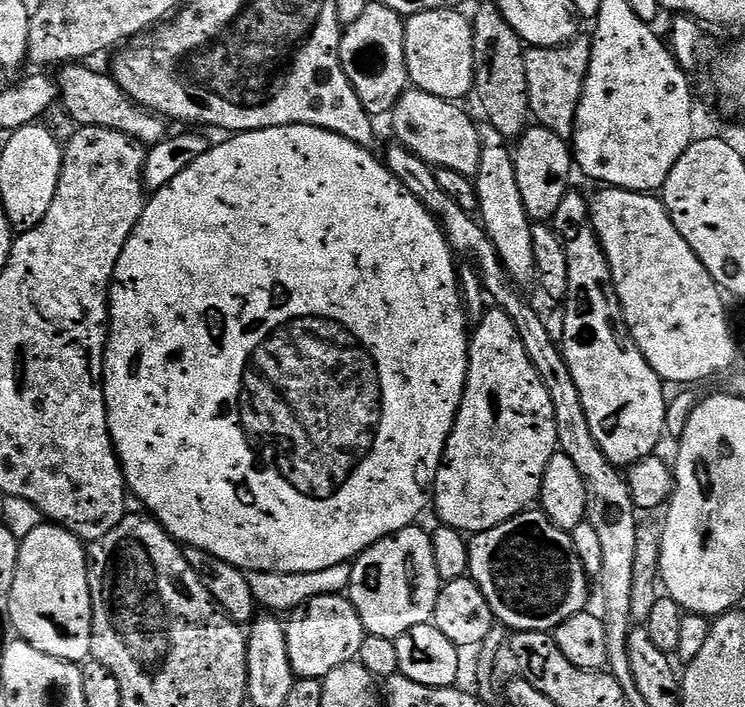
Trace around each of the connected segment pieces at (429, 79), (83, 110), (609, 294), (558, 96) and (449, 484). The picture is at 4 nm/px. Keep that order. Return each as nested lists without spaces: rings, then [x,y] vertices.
[[[446,8],[416,12],[407,17],[404,26],[409,81],[419,91],[453,102],[463,101],[463,96],[468,91],[472,92],[476,83],[473,21],[462,13],[460,10]]]
[[[76,62],[65,67],[65,72],[58,76],[58,87],[62,97],[62,104],[68,107],[68,112],[80,126],[95,126],[97,128],[114,128],[134,136],[145,145],[151,146],[164,139],[163,115],[157,114],[153,109],[137,102],[126,92],[111,75],[103,76],[92,68],[84,68],[83,63]]]
[[[592,226],[578,229],[572,237],[567,237],[566,245],[569,258],[569,292],[566,297],[568,317],[562,320],[564,358],[573,372],[574,380],[580,386],[581,398],[584,400],[585,410],[591,416],[591,425],[596,431],[600,448],[611,461],[631,466],[659,449],[656,447],[659,446],[660,439],[668,432],[670,396],[664,393],[665,381],[661,380],[655,368],[650,366],[650,362],[642,354],[636,344],[636,337],[632,335],[632,329],[624,318],[624,307],[620,304],[616,284],[612,281],[612,266],[596,229]]]
[[[577,38],[559,48],[534,48],[525,51],[526,75],[529,82],[529,106],[537,125],[554,130],[559,136],[571,137],[576,130],[576,115],[590,70],[592,46],[587,39]]]
[[[497,306],[491,308],[481,318],[480,325],[474,328],[464,402],[460,406],[460,415],[456,417],[456,427],[448,439],[446,459],[434,485],[434,508],[436,504],[449,525],[473,534],[489,532],[496,524],[531,509],[535,500],[537,503],[544,487],[546,468],[550,466],[550,458],[554,458],[559,445],[556,422],[558,404],[553,389],[548,384],[549,389],[544,385],[540,377],[541,369],[528,353],[522,328],[503,309]]]

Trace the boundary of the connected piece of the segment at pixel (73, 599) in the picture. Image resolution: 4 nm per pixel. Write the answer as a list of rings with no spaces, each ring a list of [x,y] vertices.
[[[45,522],[34,530],[34,534],[19,541],[17,573],[14,574],[13,588],[6,597],[6,604],[19,639],[34,646],[34,650],[42,650],[42,654],[83,662],[92,656],[92,581],[89,553],[88,556],[84,553],[84,544],[75,534],[75,531],[59,523]]]

